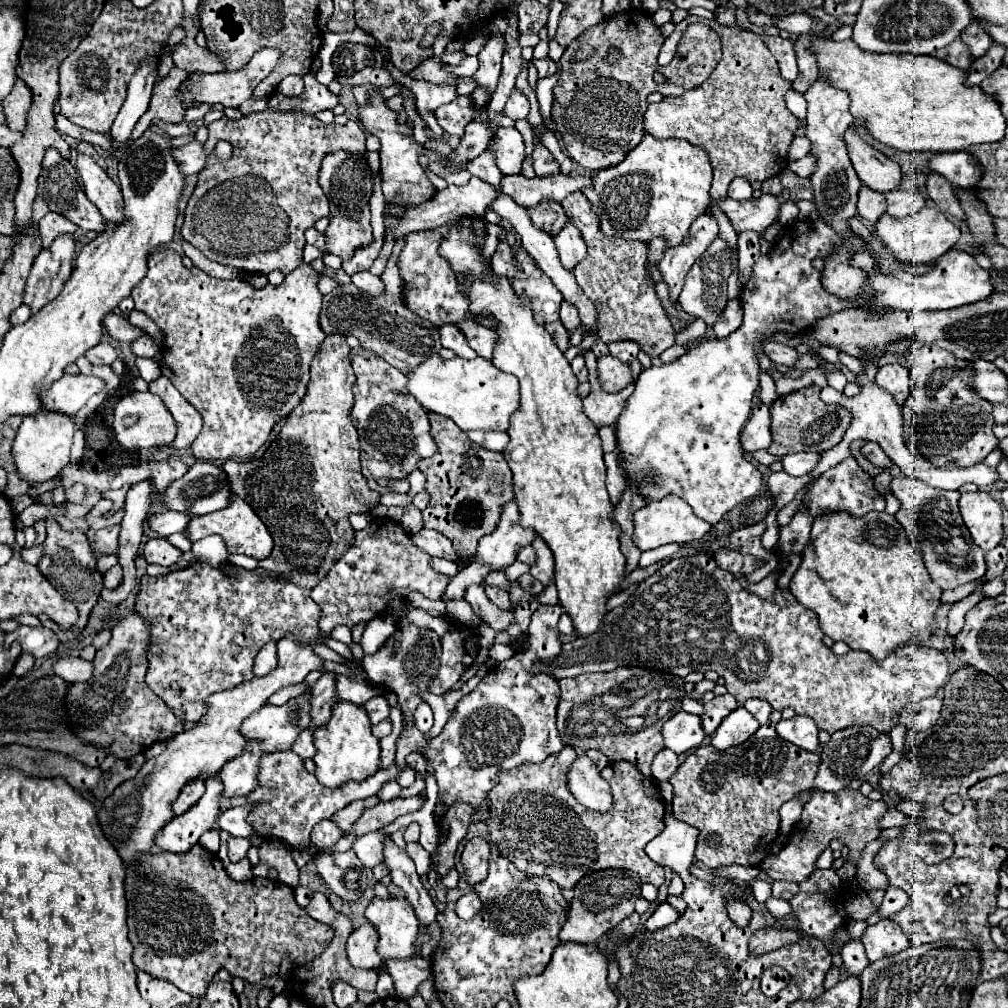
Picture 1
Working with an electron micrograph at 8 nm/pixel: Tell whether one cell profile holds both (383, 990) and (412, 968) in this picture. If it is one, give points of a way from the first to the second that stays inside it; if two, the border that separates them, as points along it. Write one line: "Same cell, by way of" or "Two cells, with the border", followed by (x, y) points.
Two cells, with the border (383, 966), (386, 968), (386, 971), (388, 971), (388, 973), (390, 973), (390, 975), (394, 978), (396, 996)

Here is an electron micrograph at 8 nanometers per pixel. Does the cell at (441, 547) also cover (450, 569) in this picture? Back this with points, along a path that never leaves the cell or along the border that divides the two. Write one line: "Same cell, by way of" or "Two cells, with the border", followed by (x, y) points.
Two cells, with the border (432, 558), (437, 557), (449, 559), (450, 561), (455, 562), (455, 564), (458, 564), (460, 567)

